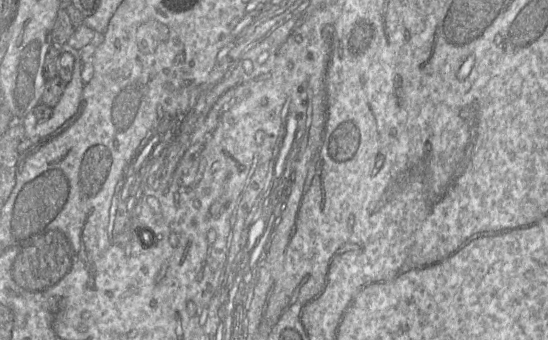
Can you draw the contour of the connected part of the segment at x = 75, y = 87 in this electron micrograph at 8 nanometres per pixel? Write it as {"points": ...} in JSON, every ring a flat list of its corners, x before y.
{"points":[[67,43,61,47,61,51,69,52,75,58,72,79,67,83,58,103,53,107,50,118,36,123,35,131,40,138,45,138,70,120,78,111,81,103,84,84,81,77,83,63,79,52]]}

